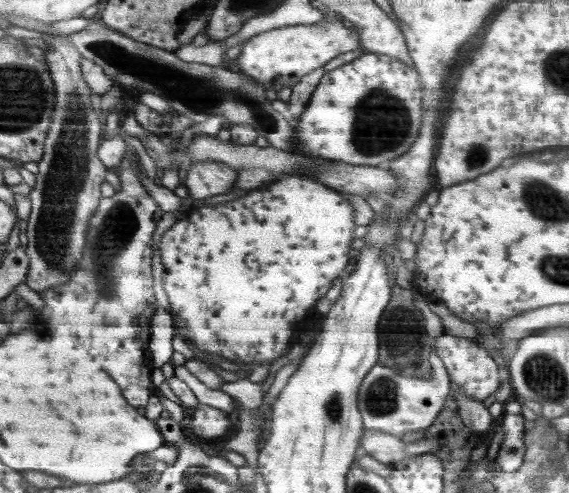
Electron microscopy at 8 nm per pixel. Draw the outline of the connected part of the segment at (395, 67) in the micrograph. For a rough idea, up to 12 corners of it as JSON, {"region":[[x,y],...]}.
{"region":[[364,52],[321,76],[293,152],[383,166],[419,139],[423,85]]}

